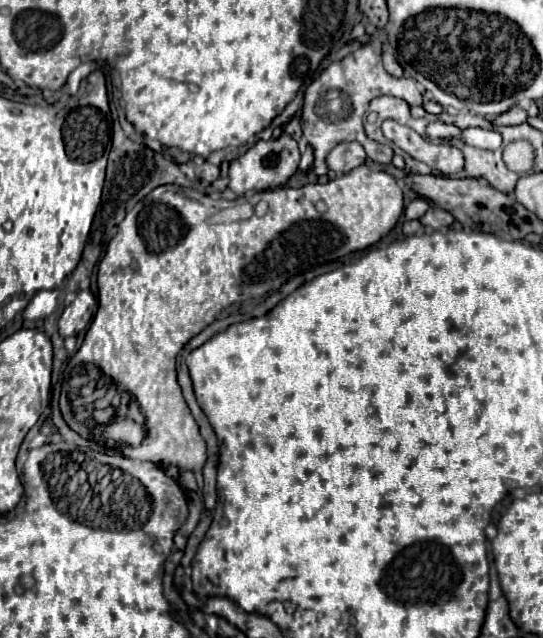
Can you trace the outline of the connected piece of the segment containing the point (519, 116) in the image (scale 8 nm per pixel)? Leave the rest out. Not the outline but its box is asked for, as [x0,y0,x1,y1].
[495,105,527,125]

